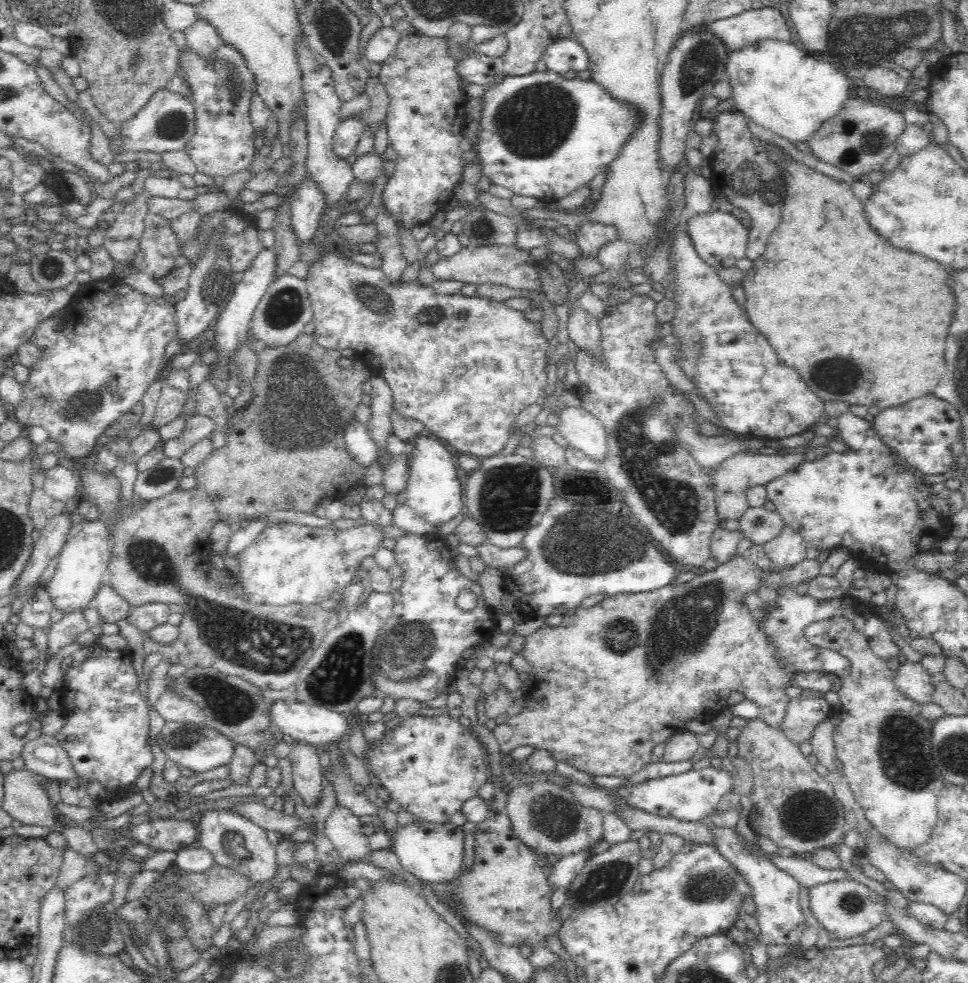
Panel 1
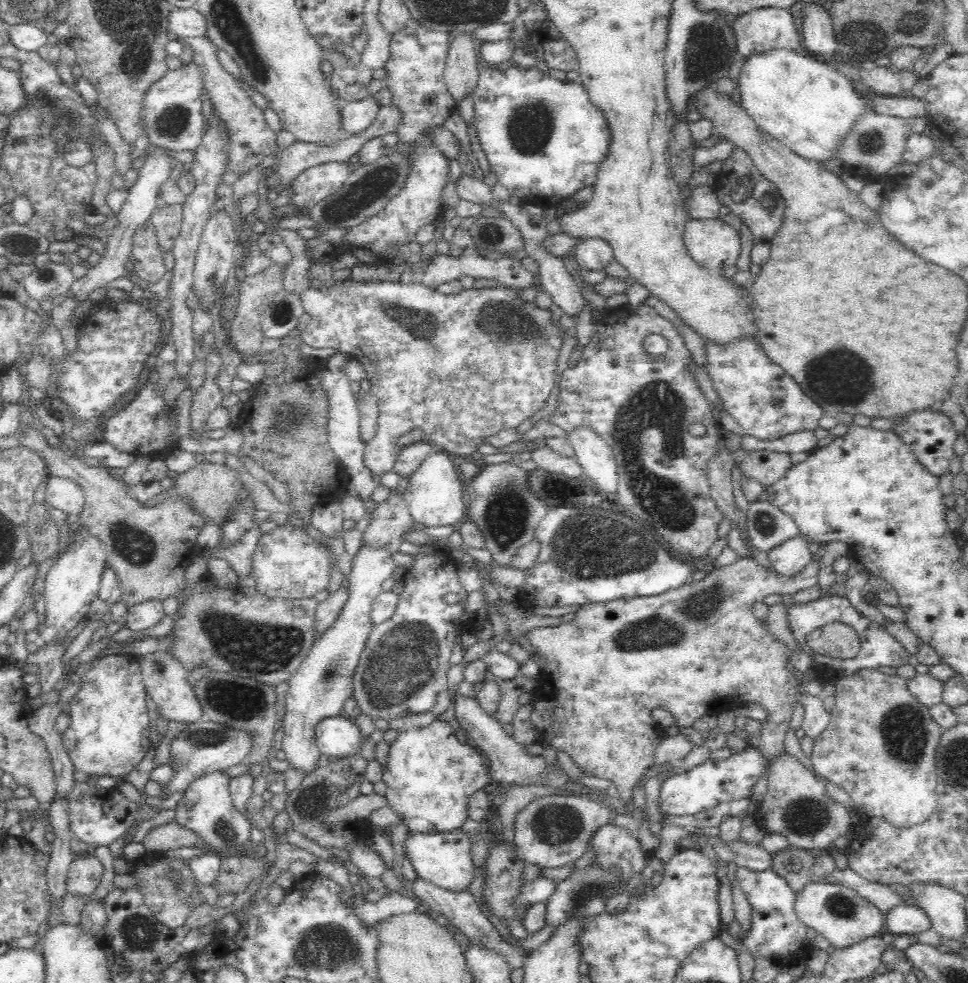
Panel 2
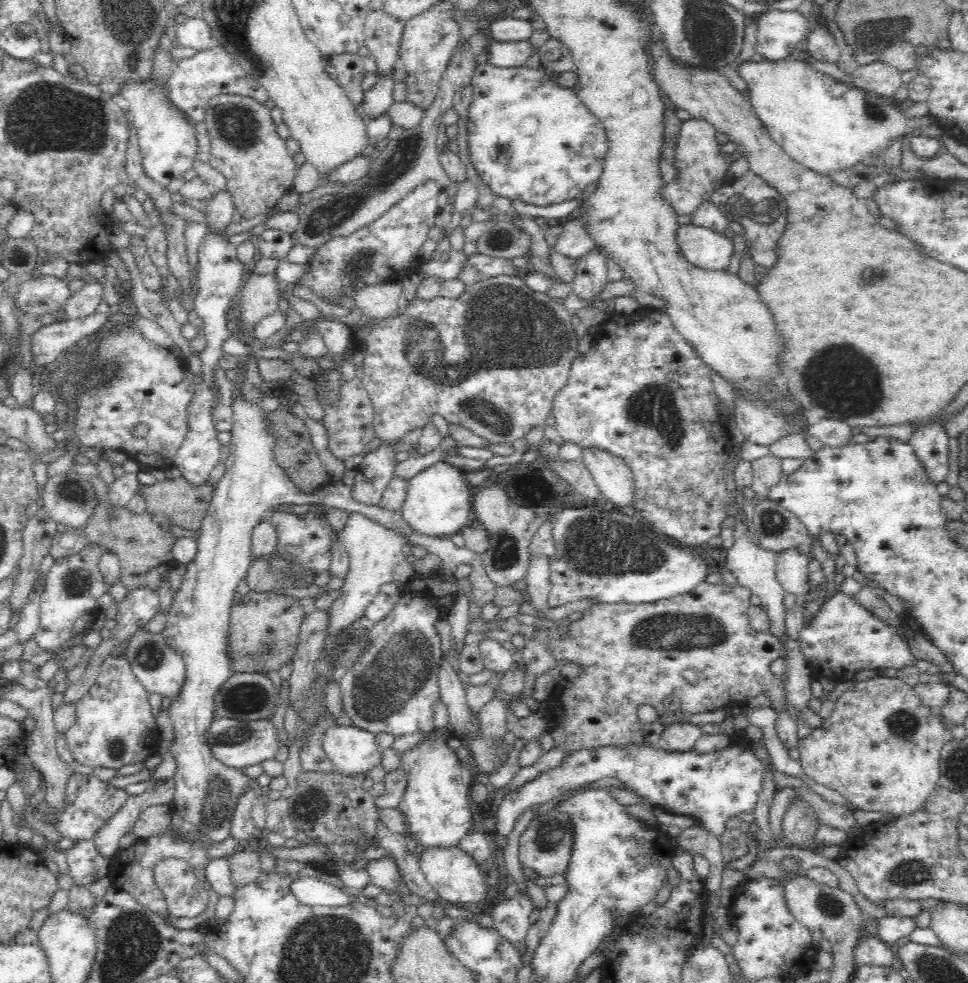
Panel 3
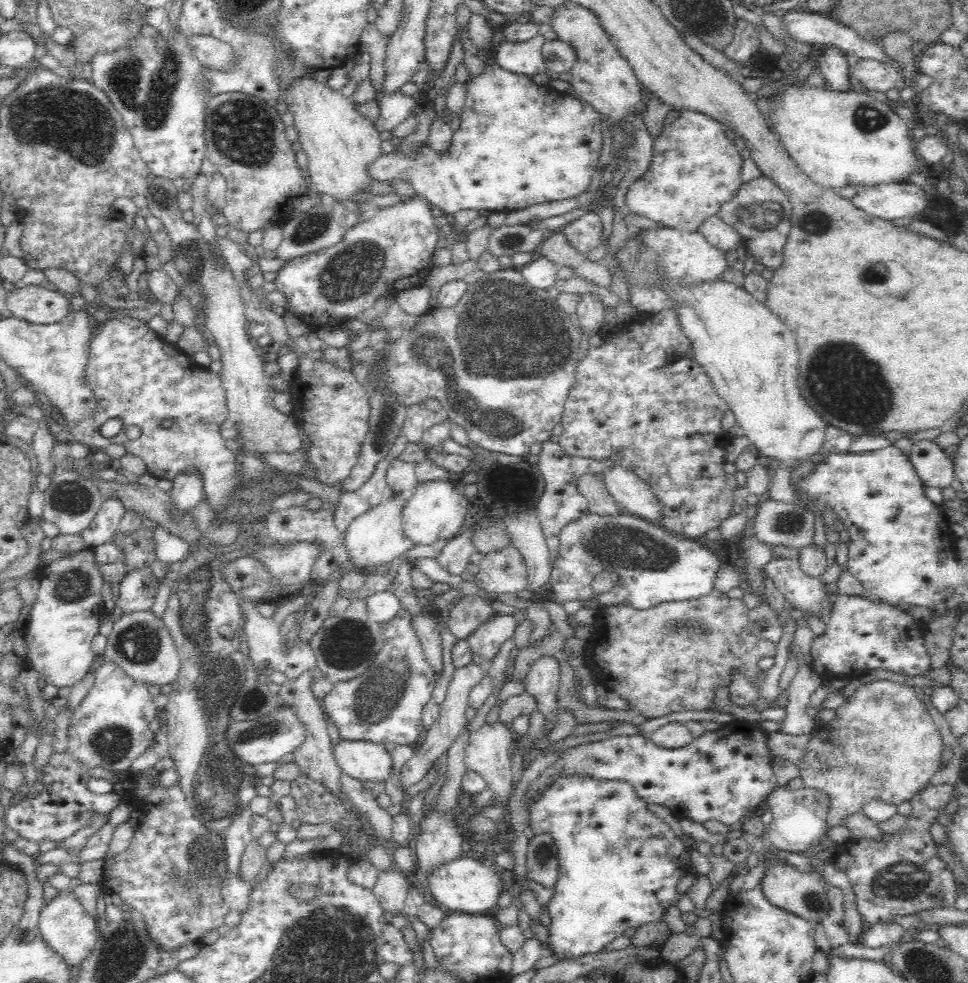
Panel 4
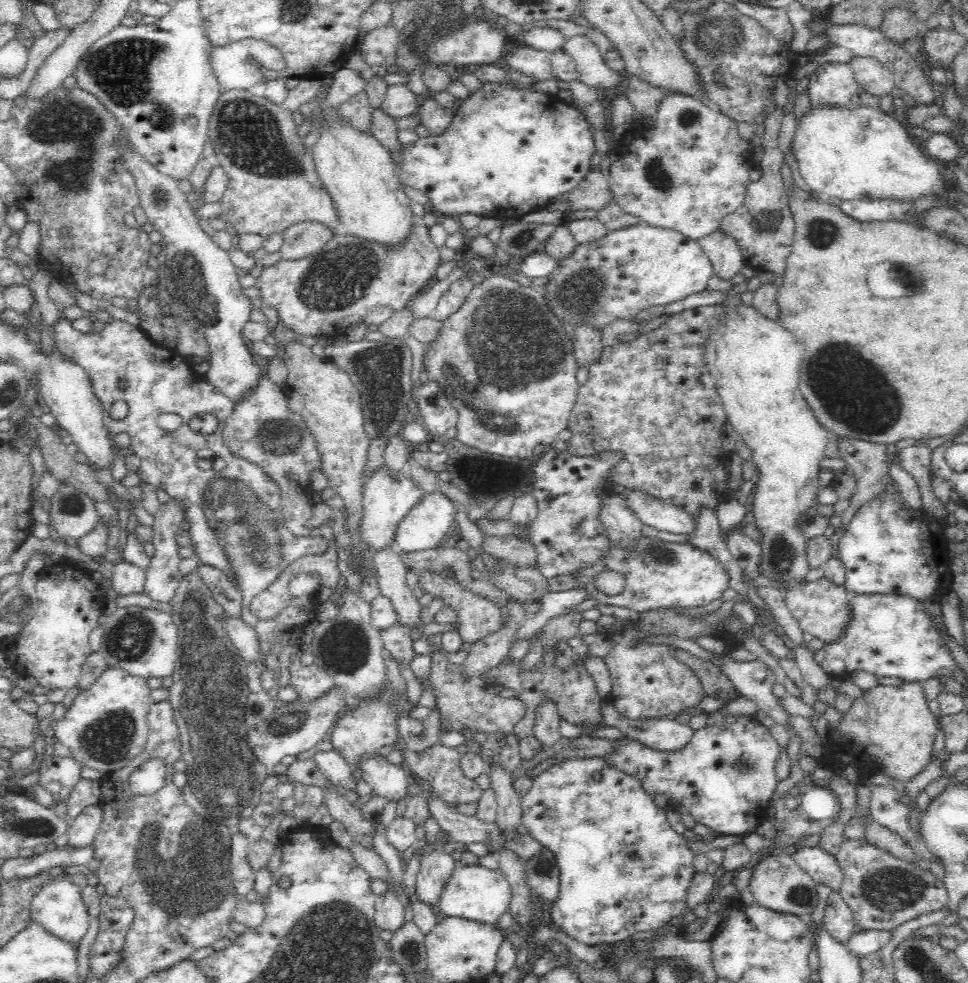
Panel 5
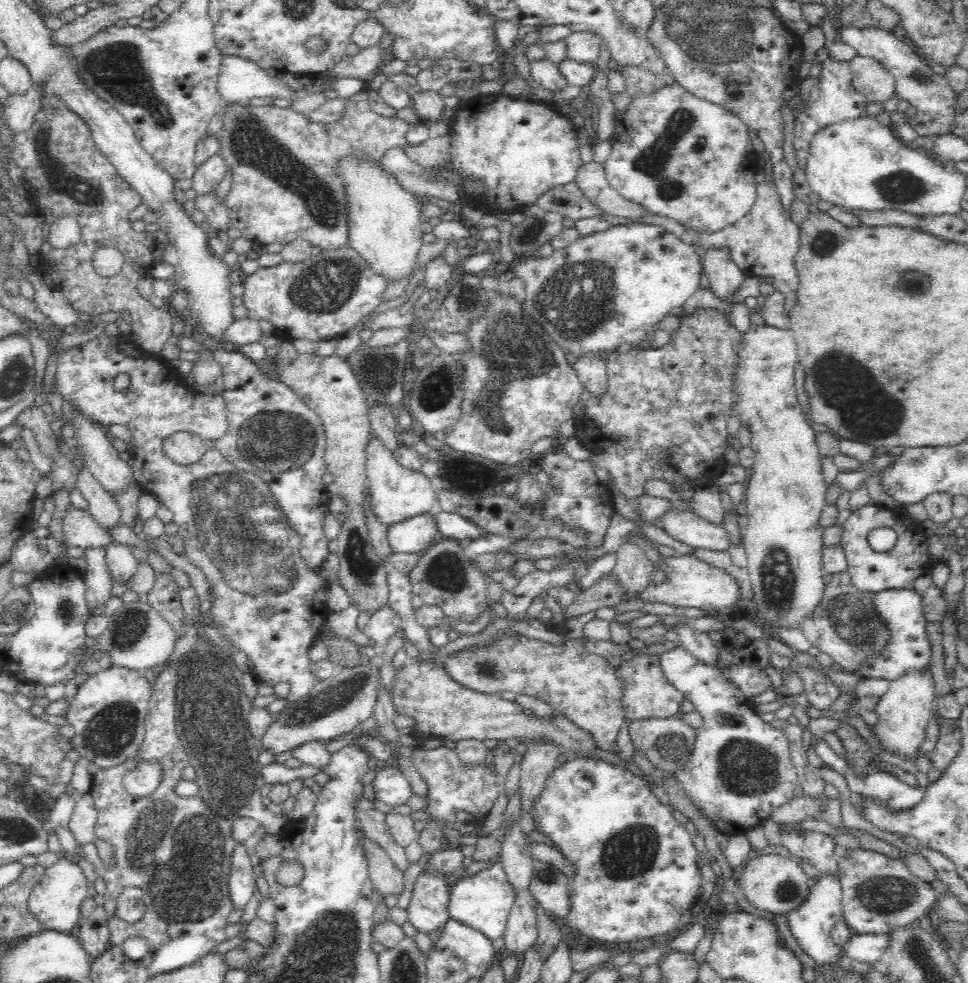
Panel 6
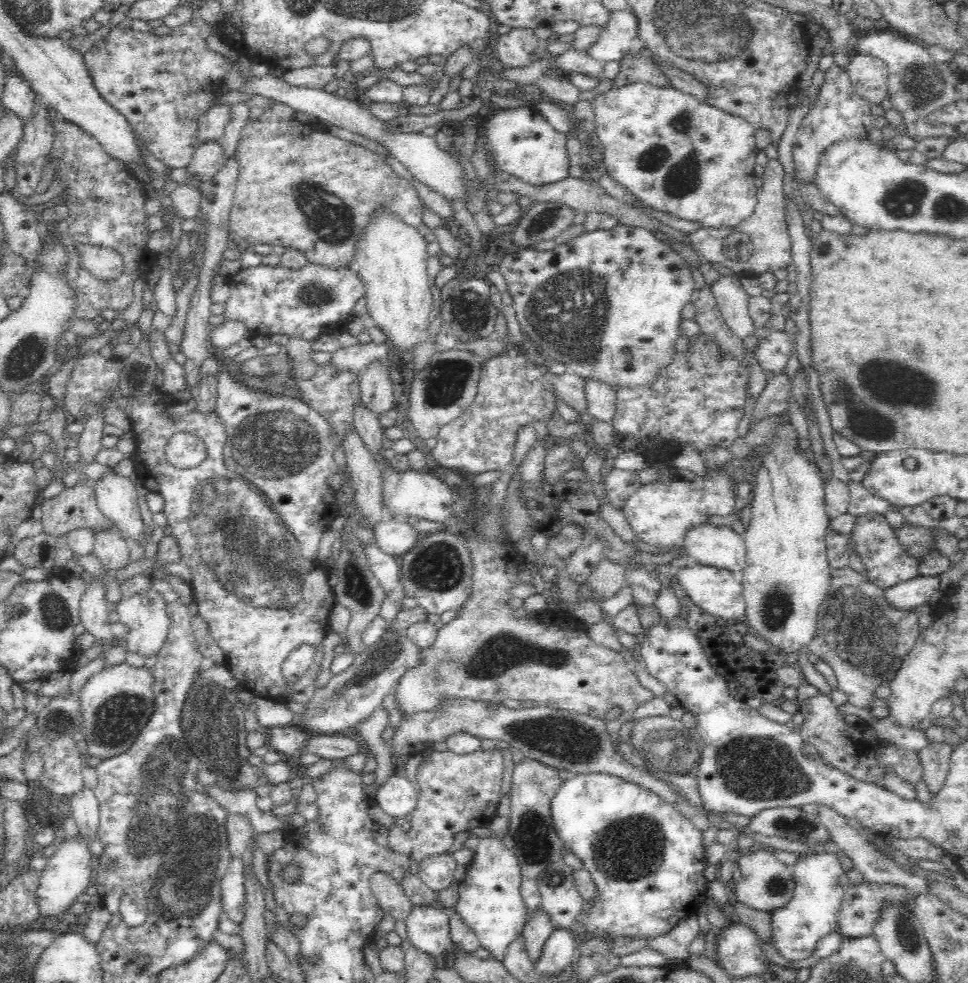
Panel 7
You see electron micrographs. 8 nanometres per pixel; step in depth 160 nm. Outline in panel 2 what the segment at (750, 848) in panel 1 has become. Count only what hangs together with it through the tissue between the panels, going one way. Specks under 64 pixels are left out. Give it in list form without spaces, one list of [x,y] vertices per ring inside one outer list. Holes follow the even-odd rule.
[[[738,866],[735,874],[738,887],[753,909],[752,930],[748,936],[742,937],[750,956],[752,958],[757,956],[780,958],[784,965],[789,965],[796,958],[797,952],[798,956],[802,956],[804,954],[802,948],[807,945],[805,940],[808,926],[800,921],[795,910],[797,892],[790,887],[785,878],[772,870],[752,871],[744,866]]]

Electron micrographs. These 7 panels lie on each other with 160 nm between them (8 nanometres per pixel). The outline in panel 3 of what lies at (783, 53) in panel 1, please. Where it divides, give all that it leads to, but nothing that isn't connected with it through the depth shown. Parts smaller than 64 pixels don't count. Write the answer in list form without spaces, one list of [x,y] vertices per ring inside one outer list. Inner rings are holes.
[[[790,56],[775,61],[749,60],[740,62],[738,74],[746,81],[749,104],[756,111],[772,140],[781,146],[790,158],[810,170],[830,174],[849,170],[858,163],[866,165],[866,158],[870,153],[881,149],[888,139],[904,134],[907,127],[904,113],[895,107],[892,100],[837,80],[831,74],[814,69],[808,60],[796,60]]]

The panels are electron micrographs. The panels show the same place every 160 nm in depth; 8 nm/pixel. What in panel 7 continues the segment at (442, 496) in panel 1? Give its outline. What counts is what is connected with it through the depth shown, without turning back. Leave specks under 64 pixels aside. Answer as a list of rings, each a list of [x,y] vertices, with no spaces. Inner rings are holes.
[[[388,517],[378,522],[373,531],[376,545],[382,552],[391,554],[395,558],[406,554],[423,536],[412,524]]]

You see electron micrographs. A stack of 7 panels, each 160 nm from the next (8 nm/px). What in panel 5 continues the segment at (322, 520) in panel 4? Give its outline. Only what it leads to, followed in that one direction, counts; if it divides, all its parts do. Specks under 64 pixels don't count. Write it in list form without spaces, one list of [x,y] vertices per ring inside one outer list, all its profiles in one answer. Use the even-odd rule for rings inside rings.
[[[263,379],[261,386],[243,402],[240,402],[235,406],[233,414],[228,418],[225,423],[223,431],[224,445],[236,455],[246,459],[248,462],[253,462],[270,477],[276,479],[280,483],[283,491],[283,500],[281,501],[280,513],[283,519],[283,525],[292,533],[301,539],[314,539],[321,538],[326,542],[326,548],[324,556],[322,558],[300,558],[300,562],[296,562],[303,569],[314,569],[318,572],[320,577],[320,585],[328,588],[334,588],[334,590],[342,590],[338,588],[338,578],[340,578],[340,570],[338,569],[338,552],[336,551],[336,541],[334,537],[333,519],[328,519],[325,523],[318,525],[317,527],[310,525],[310,520],[313,516],[313,504],[309,502],[311,495],[310,485],[310,472],[312,470],[320,470],[320,457],[318,451],[316,451],[316,443],[314,443],[314,437],[310,434],[308,426],[304,425],[304,418],[300,415],[290,411],[288,408],[288,396],[286,396],[287,390],[276,387],[276,385],[270,383],[268,379]]]

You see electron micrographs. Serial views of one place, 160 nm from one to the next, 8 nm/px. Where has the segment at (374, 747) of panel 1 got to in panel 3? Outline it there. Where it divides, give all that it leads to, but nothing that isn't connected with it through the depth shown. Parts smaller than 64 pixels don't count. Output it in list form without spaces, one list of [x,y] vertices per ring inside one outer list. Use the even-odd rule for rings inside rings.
[[[434,728],[426,734],[424,742],[416,744],[410,750],[400,752],[398,756],[399,768],[405,774],[405,789],[401,794],[397,809],[404,815],[407,834],[425,848],[456,846],[473,825],[472,813],[475,807],[470,801],[469,794],[472,784],[481,777],[475,772],[472,760],[469,762],[468,759],[460,760],[454,748],[448,746],[448,740],[452,735],[453,732],[449,728]]]

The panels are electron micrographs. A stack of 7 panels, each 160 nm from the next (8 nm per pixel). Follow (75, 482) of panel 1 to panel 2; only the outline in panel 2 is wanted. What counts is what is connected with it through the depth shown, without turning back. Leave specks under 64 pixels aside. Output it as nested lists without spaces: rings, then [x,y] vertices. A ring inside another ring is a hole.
[[[49,475],[44,481],[46,484],[45,502],[54,509],[67,515],[78,516],[85,504],[83,490],[69,478]]]

